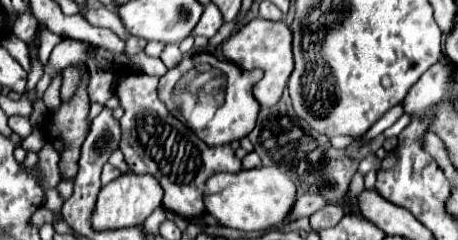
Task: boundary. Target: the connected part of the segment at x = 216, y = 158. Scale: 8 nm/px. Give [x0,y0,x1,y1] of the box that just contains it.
[114,67,240,219]

